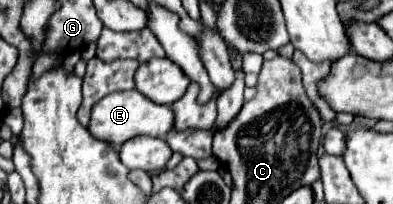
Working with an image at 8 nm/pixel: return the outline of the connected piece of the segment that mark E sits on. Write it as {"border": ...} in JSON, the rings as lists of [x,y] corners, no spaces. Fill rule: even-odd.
{"border":[[[126,90],[126,92],[112,92],[104,100],[96,102],[96,106],[92,106],[88,132],[96,140],[104,140],[114,146],[122,146],[126,140],[130,140],[134,136],[142,136],[142,134],[164,138],[168,134],[168,130],[172,128],[172,124],[174,124],[174,114],[168,106],[150,102],[138,90]]]}

